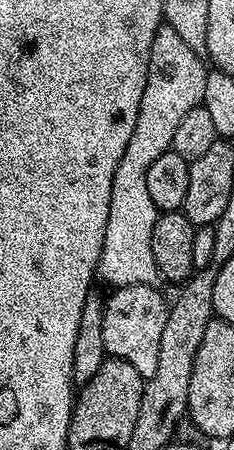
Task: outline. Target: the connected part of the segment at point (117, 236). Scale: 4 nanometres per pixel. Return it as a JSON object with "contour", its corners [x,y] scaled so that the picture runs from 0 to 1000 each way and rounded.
{"contour":[[[679,56],[641,116],[615,220],[598,220],[598,256],[581,256],[581,291],[564,291],[564,309],[547,309],[547,329],[496,371],[496,389],[479,389],[462,504],[444,513],[436,578],[410,600],[415,613],[432,622],[440,616],[470,638],[679,631],[667,576],[650,576],[650,504],[667,504],[684,469],[632,427],[632,378],[684,344],[731,338],[735,300],[752,300],[769,264],[863,231],[885,160],[885,138],[752,78],[735,58]]]}

